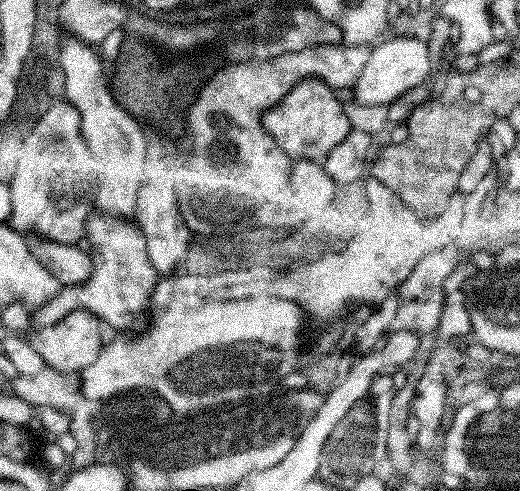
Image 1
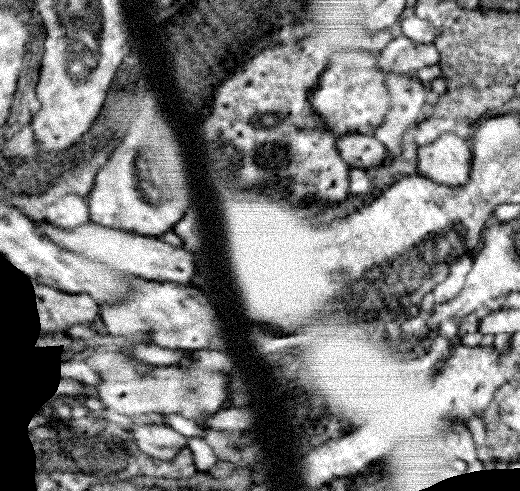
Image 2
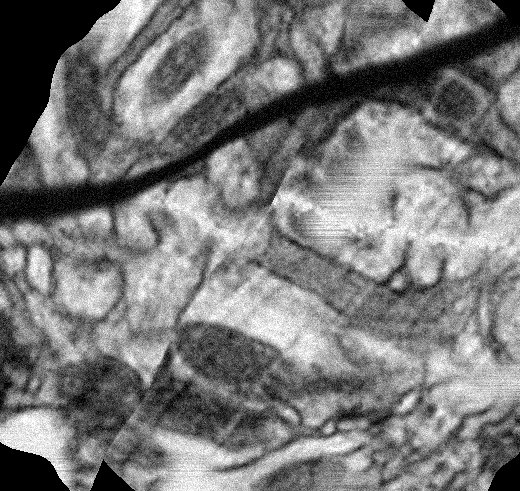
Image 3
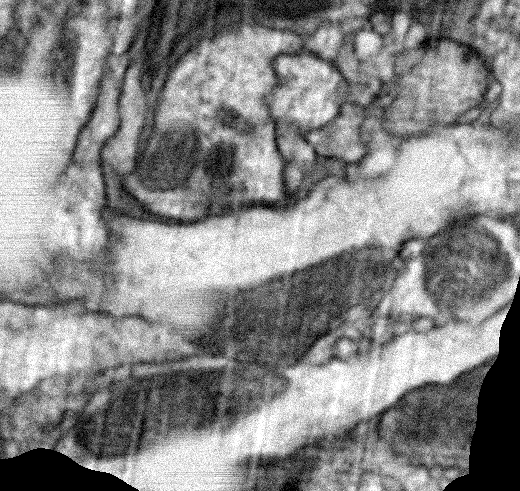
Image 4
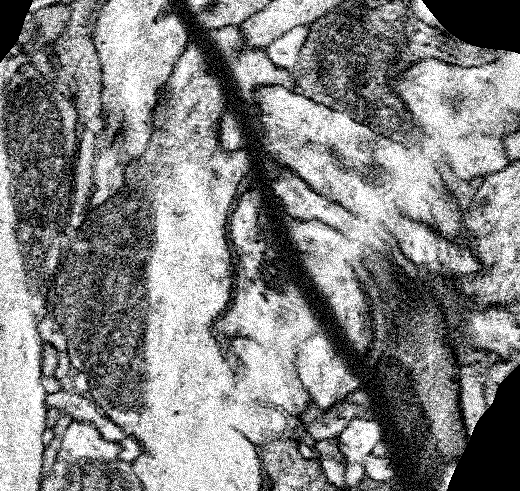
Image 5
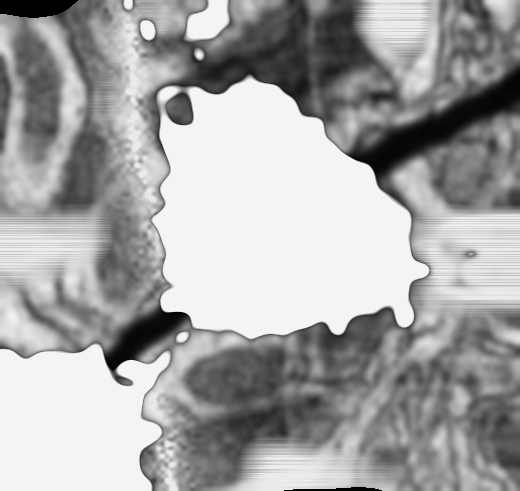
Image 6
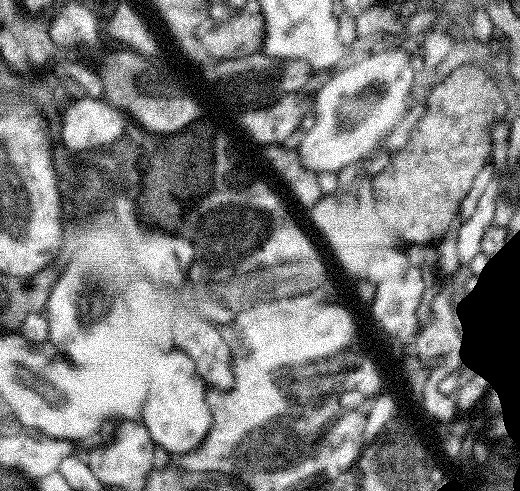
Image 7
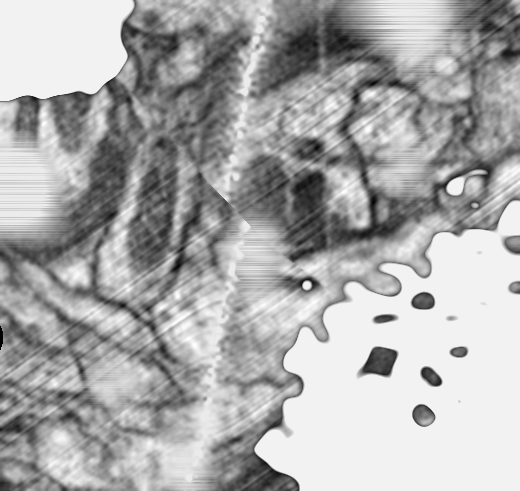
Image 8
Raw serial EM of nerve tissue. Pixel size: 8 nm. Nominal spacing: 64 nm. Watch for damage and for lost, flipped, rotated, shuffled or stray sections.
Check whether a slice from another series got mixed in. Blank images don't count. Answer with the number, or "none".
none

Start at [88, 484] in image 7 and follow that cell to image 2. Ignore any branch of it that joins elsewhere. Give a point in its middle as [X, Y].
[146, 352]

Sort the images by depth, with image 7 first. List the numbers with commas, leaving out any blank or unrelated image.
7, 3, 1, 6, 2, 8, 4, 5

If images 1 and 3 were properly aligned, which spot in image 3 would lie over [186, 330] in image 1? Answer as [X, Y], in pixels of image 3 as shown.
[219, 302]

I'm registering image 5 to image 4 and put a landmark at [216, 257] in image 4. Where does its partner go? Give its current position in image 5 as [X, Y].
[184, 249]

